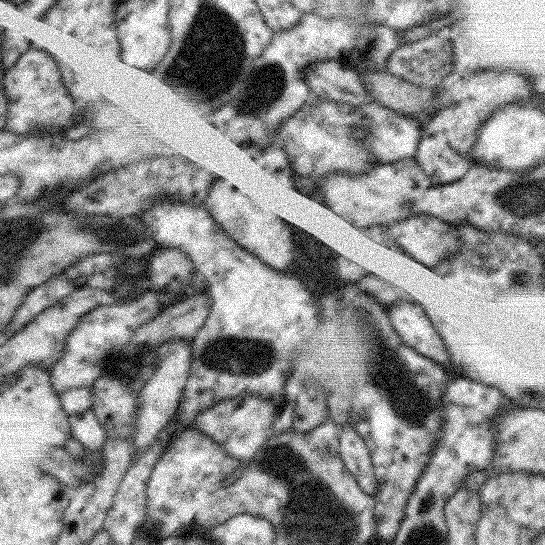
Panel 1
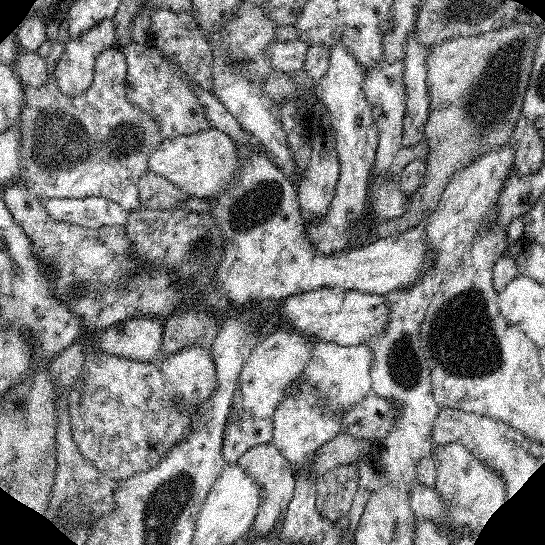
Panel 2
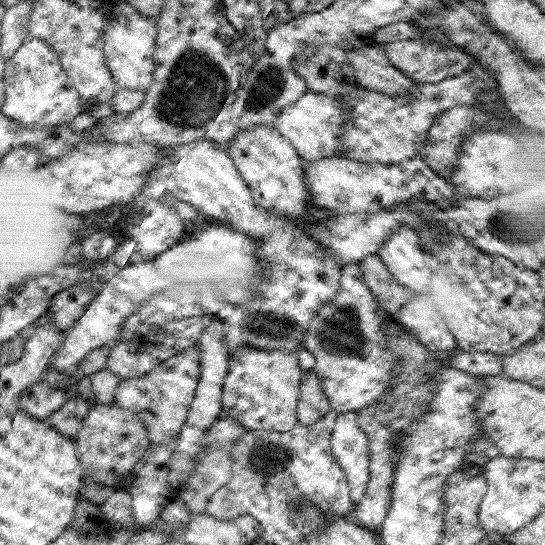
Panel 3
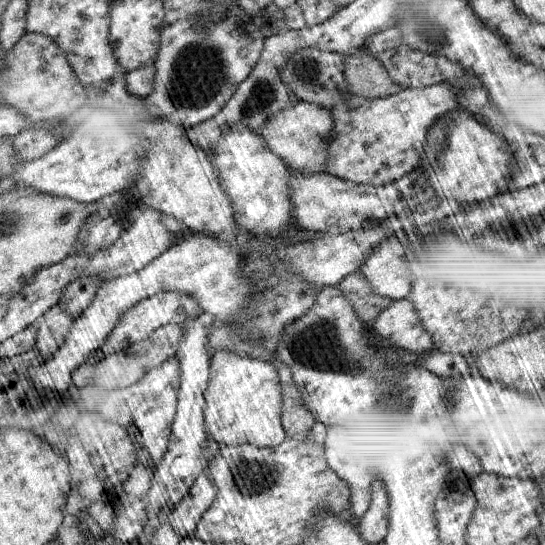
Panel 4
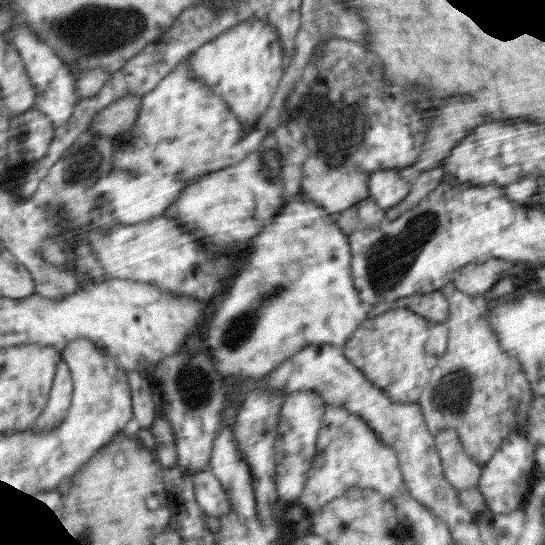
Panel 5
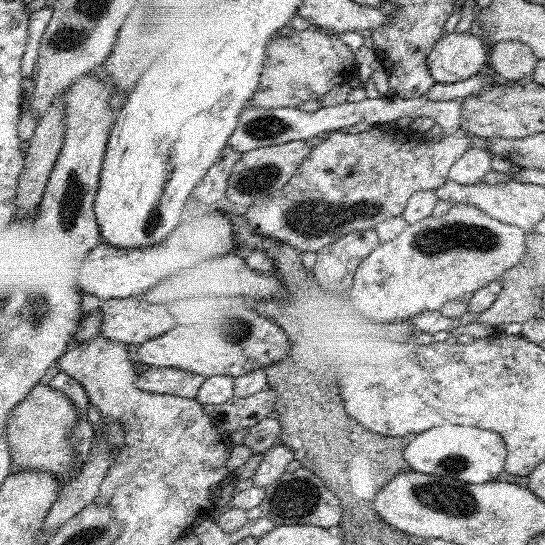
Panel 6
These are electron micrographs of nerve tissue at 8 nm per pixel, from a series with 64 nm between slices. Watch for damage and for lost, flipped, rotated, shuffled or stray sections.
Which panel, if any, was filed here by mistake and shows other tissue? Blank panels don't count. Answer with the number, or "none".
6

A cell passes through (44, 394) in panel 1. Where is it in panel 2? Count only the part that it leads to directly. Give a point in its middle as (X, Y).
(345, 11)

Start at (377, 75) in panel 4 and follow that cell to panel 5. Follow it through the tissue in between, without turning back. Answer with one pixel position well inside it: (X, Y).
(116, 119)

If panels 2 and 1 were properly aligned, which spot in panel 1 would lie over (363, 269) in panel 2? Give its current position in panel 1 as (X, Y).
(190, 235)

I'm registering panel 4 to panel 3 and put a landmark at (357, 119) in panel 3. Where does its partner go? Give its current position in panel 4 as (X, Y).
(356, 134)

